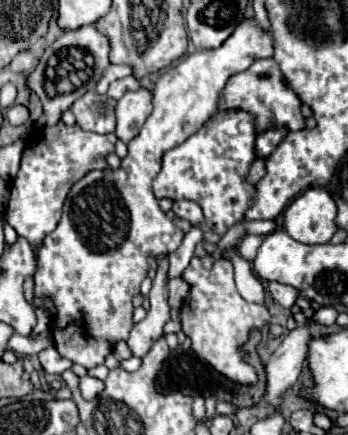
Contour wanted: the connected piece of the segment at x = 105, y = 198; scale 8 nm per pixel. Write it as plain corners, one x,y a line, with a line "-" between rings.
254,19
242,21
238,29
218,47
218,49
200,49
182,57
182,61
170,71
162,73
152,89
152,113
148,115
140,135
128,141
128,155
122,159
118,169
90,171
80,181
76,181
66,197
64,213
58,227
48,233
38,247
38,265
34,273
34,293
50,295
56,303
58,321
70,321
66,327
54,323
52,339
56,349
68,357
72,363
80,363
86,369
104,363
104,357
112,351
120,339
126,339
132,329
132,295
140,291
140,283
146,277
148,261
146,257
160,255
166,251
178,249
184,239
184,231
166,217
160,209
158,199
152,191
154,175
158,175
162,167
162,155
190,135
194,135
210,117
216,113
216,101
226,85
226,81
240,71
246,71
256,59
272,57
272,37
270,33
260,31

